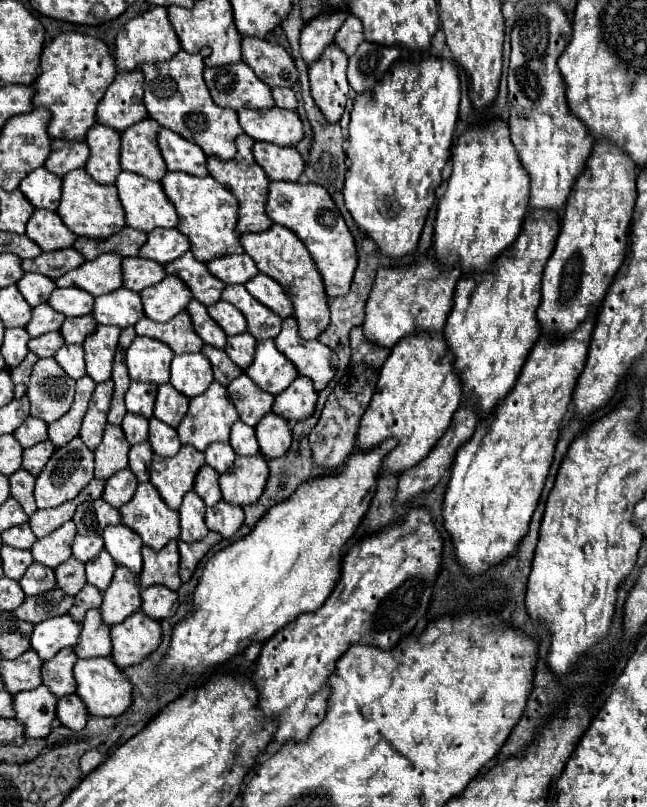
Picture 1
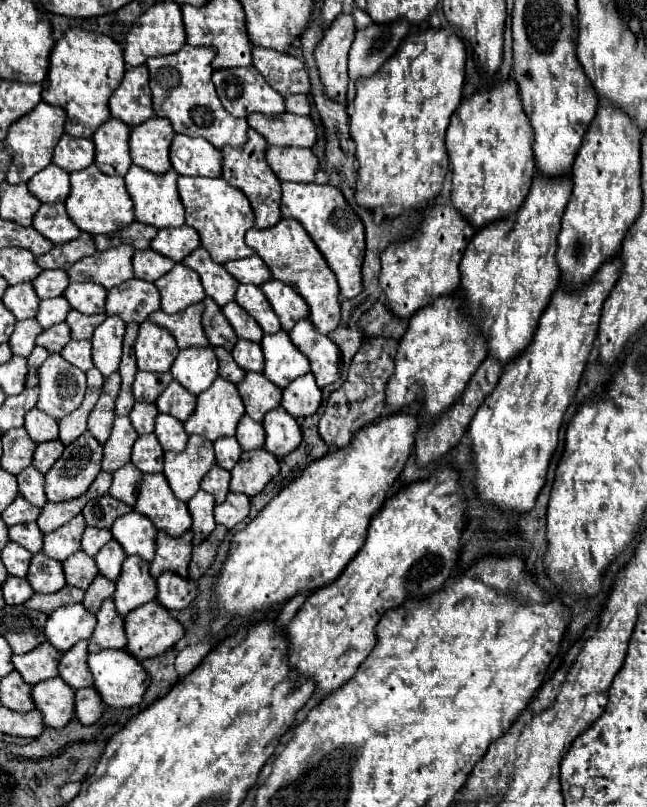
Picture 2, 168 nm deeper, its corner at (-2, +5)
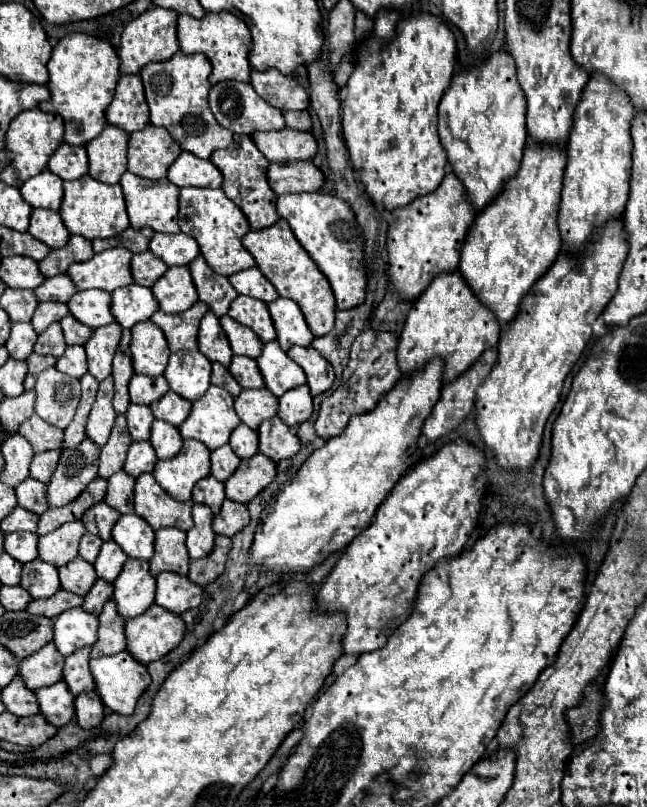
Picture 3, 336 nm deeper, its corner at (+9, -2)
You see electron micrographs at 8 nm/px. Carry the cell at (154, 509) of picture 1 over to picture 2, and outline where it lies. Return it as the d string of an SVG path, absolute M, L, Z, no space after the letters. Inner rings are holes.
M163 473L143 475L139 497L133 509L147 515L157 529L167 531L173 537L189 531L193 525L187 503L173 495Z

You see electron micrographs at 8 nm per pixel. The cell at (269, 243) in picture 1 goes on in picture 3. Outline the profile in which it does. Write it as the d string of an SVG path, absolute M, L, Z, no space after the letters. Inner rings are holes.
M278 220L274 226L258 232L248 232L242 238L242 244L254 256L258 270L272 282L278 294L282 298L294 300L300 306L308 322L308 328L312 330L314 336L324 336L334 328L332 316L336 312L336 304L334 304L334 294L330 290L330 284L326 276L318 270L314 260L308 256L308 252L300 246L286 220Z

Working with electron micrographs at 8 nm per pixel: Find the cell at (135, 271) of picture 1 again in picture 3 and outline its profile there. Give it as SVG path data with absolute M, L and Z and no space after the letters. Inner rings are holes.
M140 252L132 256L132 278L138 286L150 288L166 270L168 266L150 252Z

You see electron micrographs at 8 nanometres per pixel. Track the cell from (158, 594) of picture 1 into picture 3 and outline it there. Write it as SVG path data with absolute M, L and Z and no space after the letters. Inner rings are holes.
M160 572L156 576L156 604L172 614L182 614L202 602L202 588L186 576Z

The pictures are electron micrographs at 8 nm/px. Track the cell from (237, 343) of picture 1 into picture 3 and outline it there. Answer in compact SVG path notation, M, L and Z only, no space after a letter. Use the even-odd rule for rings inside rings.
M234 356L228 370L232 372L232 376L238 380L238 384L242 388L262 388L264 380L262 374L256 366L254 358L244 358L244 356Z

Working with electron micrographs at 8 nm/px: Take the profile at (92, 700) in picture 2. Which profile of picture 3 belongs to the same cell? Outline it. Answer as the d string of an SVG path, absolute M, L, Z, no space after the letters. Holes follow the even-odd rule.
M86 692L76 696L76 720L80 728L94 728L104 718L104 704L100 702L96 692Z

